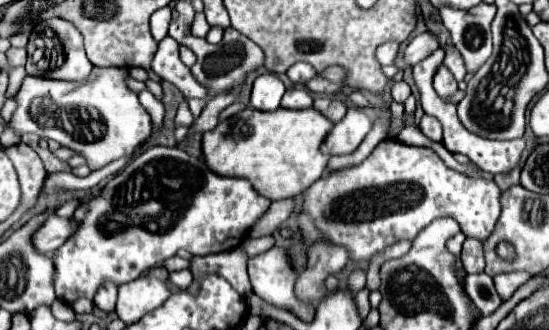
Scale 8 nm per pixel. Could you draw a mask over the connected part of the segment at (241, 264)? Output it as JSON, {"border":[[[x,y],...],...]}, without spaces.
{"border":[[[239,245],[233,251],[219,253],[219,255],[207,255],[207,257],[191,257],[189,271],[193,273],[193,285],[199,285],[203,275],[217,273],[231,281],[231,285],[243,295],[251,295],[249,275],[247,275],[247,253],[243,245]]]}

